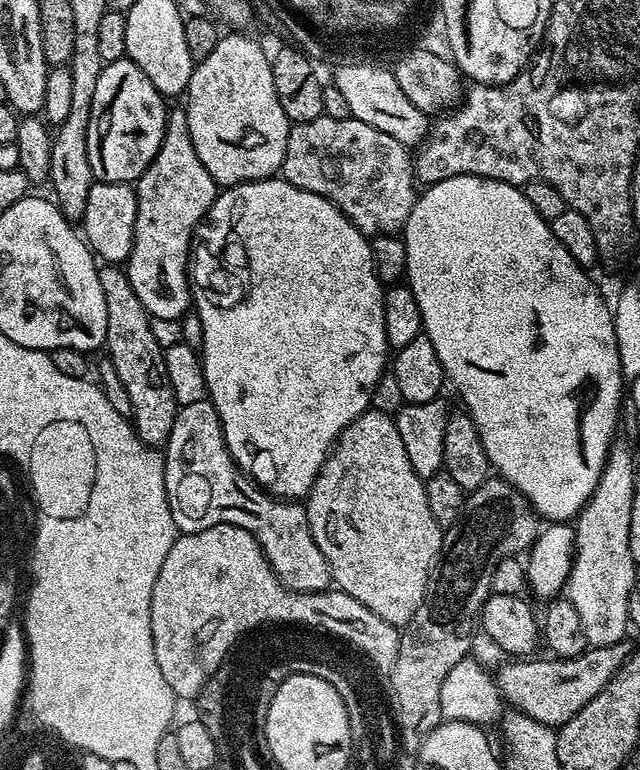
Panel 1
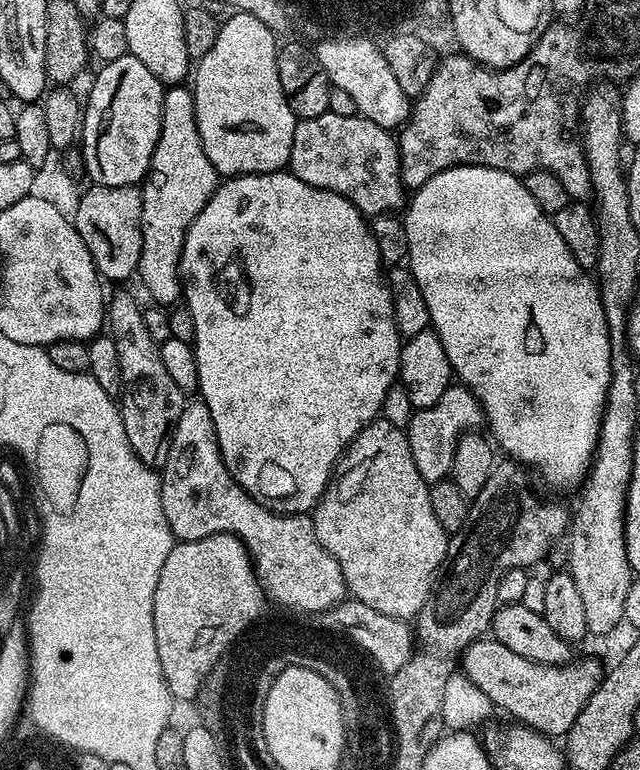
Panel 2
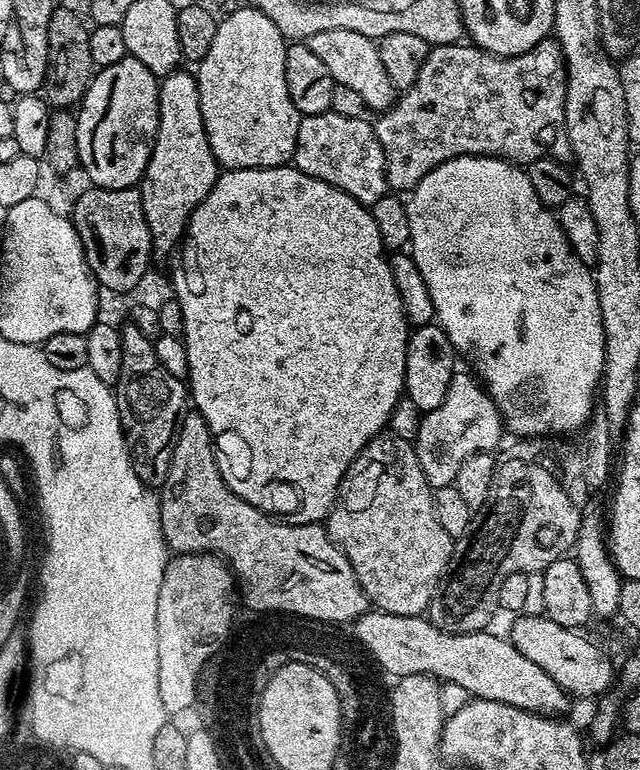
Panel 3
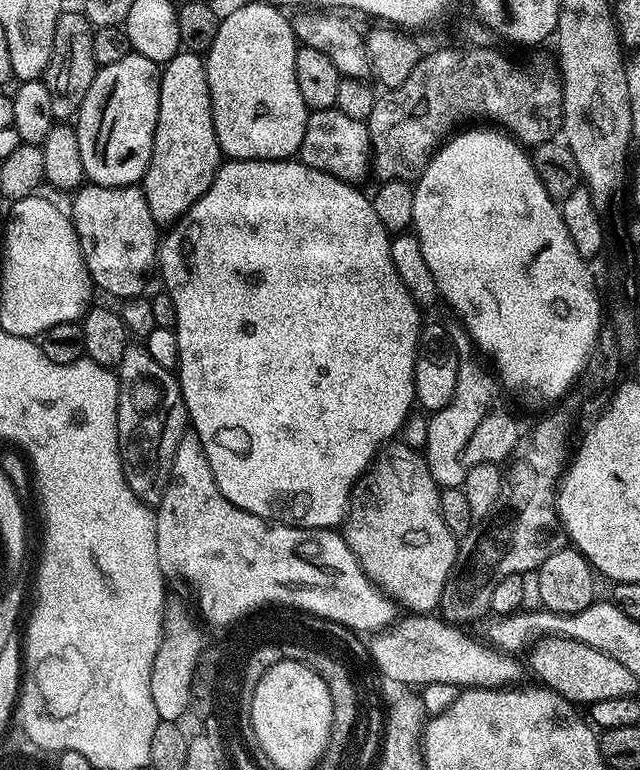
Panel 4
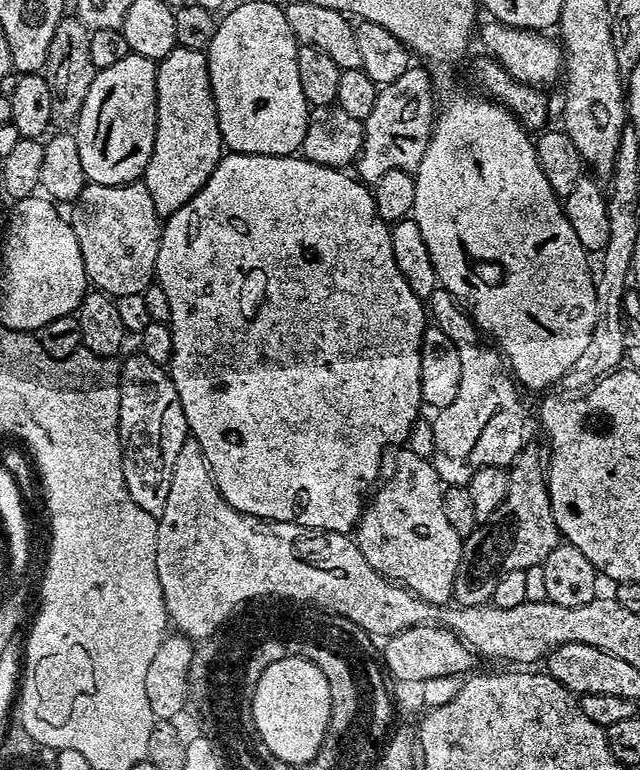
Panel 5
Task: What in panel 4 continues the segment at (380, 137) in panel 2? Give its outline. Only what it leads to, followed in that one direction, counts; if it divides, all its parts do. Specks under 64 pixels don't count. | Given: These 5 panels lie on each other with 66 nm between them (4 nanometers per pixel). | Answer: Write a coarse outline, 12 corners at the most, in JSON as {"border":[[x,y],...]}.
{"border":[[313,111],[300,163],[348,184],[370,176],[363,120]]}

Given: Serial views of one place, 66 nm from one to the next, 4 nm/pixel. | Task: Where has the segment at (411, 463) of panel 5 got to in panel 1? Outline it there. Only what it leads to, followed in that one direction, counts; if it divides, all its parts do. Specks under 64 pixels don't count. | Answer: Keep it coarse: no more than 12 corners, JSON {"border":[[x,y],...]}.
{"border":[[387,412],[306,497],[331,581],[410,622],[445,529]]}

